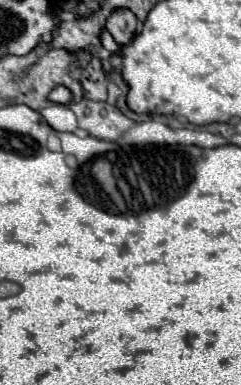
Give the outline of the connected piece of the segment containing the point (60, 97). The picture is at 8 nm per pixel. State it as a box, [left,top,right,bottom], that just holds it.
[49,86,73,104]

